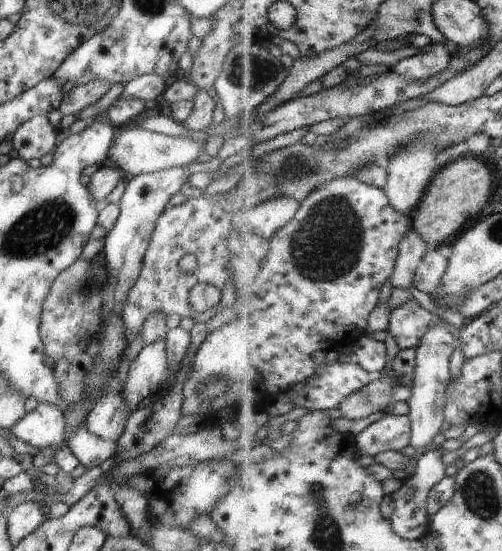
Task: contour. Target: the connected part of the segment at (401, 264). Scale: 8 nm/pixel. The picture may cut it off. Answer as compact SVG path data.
M412 228L400 243L395 269L391 276L392 287L405 288L413 286L415 270L422 262L430 248L417 230Z

